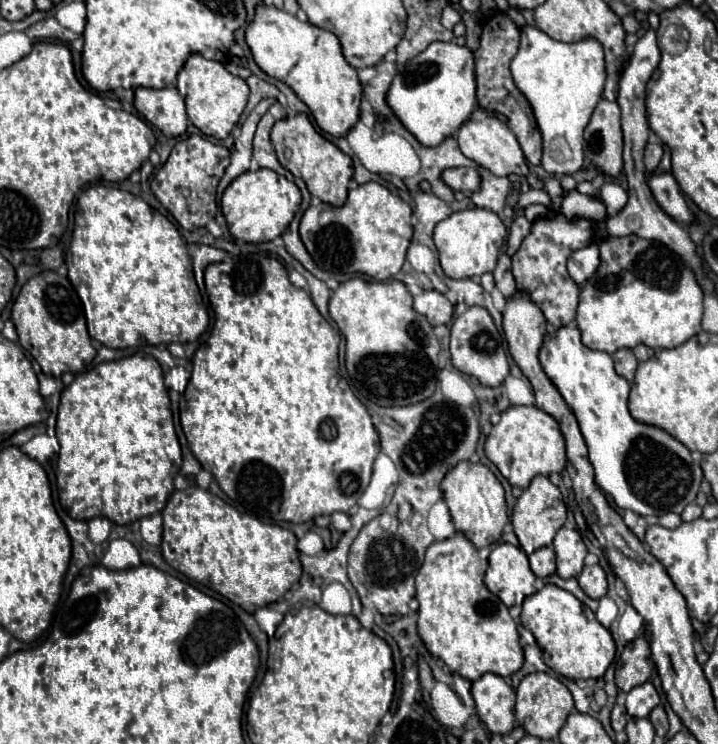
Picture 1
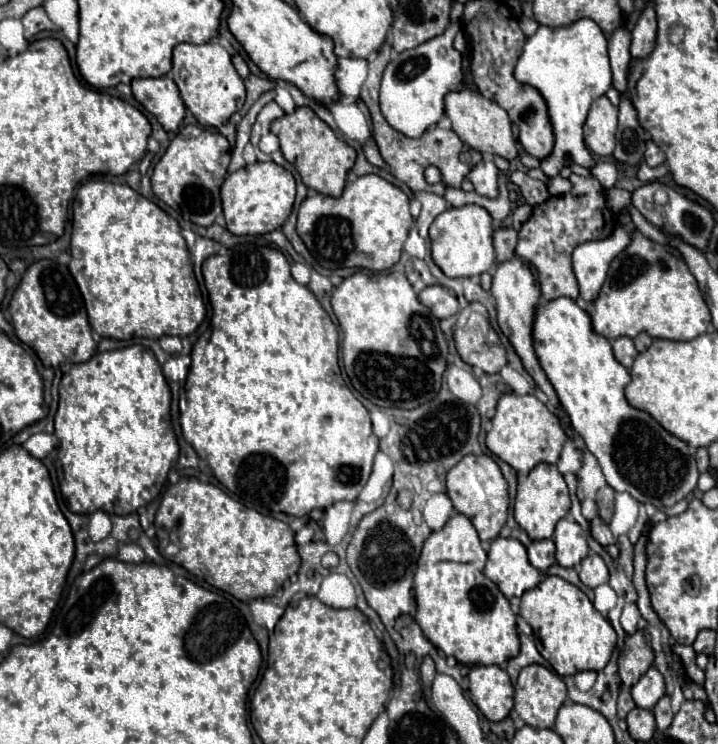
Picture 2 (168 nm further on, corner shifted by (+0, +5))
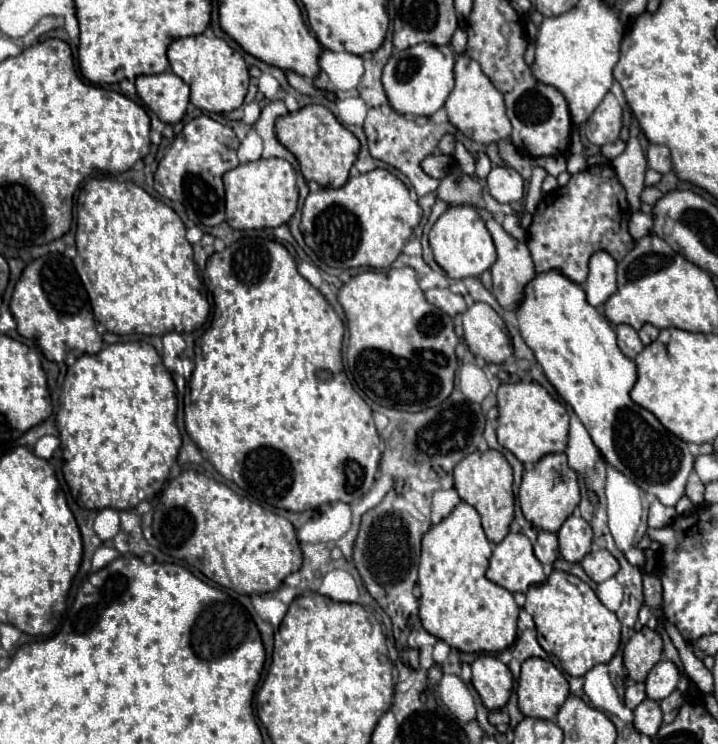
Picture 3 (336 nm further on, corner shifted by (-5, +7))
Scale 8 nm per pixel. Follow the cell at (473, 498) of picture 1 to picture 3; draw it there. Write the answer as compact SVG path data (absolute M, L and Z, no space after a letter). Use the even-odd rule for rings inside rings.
M497 450L473 452L455 466L455 490L459 498L479 512L485 536L495 544L507 536L509 524L513 520L515 498L511 486L513 486L513 470L505 460L505 456Z

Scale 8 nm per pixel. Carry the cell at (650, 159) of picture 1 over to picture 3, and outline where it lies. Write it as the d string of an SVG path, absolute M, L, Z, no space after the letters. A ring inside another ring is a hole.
M651 144L647 150L647 164L649 168L667 174L671 170L671 158L669 158L669 148L661 144Z

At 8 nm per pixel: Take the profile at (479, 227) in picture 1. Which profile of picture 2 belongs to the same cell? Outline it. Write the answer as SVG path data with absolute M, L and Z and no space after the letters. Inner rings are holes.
M476 204L448 208L430 226L432 260L451 279L457 280L463 276L478 276L482 272L488 272L496 264L492 234L492 216L484 208Z

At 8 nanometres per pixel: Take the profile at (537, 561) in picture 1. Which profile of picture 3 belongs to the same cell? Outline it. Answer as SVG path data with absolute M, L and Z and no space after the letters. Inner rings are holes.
M539 532L535 542L535 556L541 564L553 564L559 558L559 544L557 534L553 532Z

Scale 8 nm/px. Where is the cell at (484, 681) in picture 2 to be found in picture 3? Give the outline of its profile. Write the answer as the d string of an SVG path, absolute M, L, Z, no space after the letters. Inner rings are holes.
M479 656L473 664L473 686L491 712L501 710L513 690L513 674L497 656Z

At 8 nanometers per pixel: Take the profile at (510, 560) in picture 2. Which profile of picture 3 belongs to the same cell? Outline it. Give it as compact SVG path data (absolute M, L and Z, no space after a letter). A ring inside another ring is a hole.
M507 534L493 546L487 578L509 592L527 592L531 584L545 580L543 566L535 560L533 546L525 534Z

